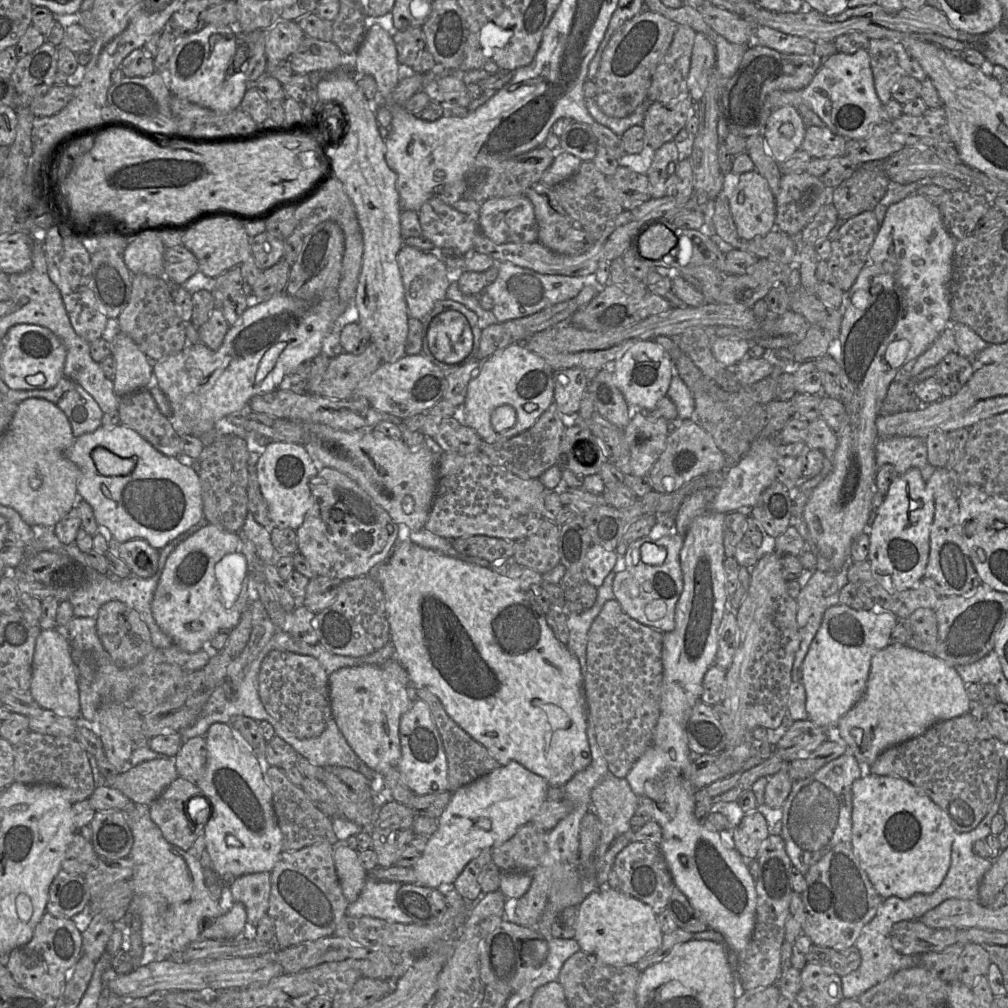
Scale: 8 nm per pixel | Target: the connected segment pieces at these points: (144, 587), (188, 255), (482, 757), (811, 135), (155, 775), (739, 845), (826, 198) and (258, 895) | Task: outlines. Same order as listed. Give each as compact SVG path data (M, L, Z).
M203 517L202 521L189 529L186 533L176 537L173 541L168 543L162 550L159 551L159 562L157 572L150 578L140 578L131 575L129 578L125 579L113 579L110 575L97 575L90 583L85 585L83 588L74 592L70 597L69 601L73 607L74 616L76 617L96 617L99 609L102 605L109 601L120 601L128 605L129 607L135 609L142 620L147 624L150 634L151 641L154 648L165 649L173 645L172 639L166 635L160 627L157 625L153 614L152 614L152 601L155 590L157 588L158 581L160 579L161 573L165 566L168 556L174 551L174 549L195 532L197 532L201 527L206 525L208 522Z
M184 245L166 248L164 276L173 285L183 285L199 270L195 255Z
M425 687L417 689L417 697L428 705L433 721L439 731L448 763L448 790L453 794L459 788L497 769L501 764L488 750L466 733L446 712L439 698Z
M813 125L806 127L800 149L806 151L812 158L844 156L846 142L846 138L834 134L827 126Z
M173 758L153 759L147 762L142 762L134 767L126 767L117 774L110 785L103 785L117 789L134 804L149 806L177 777L178 773Z
M756 810L745 813L740 820L740 823L734 827L732 831L734 849L736 849L739 854L746 860L751 860L757 858L761 843L770 834L768 823L764 815Z
M808 172L782 174L779 190L775 194L776 219L775 227L794 237L811 222L820 208L830 202L833 188L827 187L819 178Z
M271 872L251 873L238 877L230 883L230 889L233 901L242 903L246 908L248 928L255 928L269 909Z

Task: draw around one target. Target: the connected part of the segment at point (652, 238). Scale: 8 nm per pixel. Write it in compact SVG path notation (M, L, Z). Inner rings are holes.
M663 224L650 226L640 237L636 234L636 251L648 259L660 259L670 252L679 241L671 229Z

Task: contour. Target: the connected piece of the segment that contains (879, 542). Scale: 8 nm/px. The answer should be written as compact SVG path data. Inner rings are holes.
M917 468L899 475L879 507L869 533L868 560L879 584L889 592L913 588L924 576L930 551L930 531L935 504L926 482Z

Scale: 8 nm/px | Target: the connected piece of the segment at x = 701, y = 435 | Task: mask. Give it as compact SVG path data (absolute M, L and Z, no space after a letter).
M685 419L678 423L673 432L669 433L665 450L650 470L648 477L652 490L659 493L671 493L694 478L708 472L721 471L724 468L726 468L726 456L712 436L695 420Z

